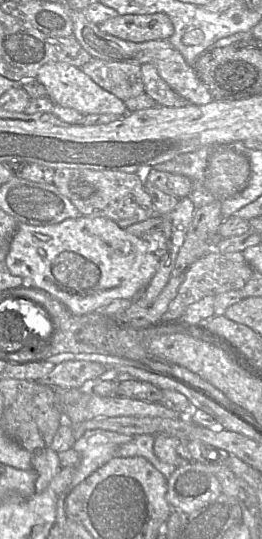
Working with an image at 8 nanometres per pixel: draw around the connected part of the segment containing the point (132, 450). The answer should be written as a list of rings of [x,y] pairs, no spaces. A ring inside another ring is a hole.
[[[140,434],[133,436],[132,440],[121,445],[115,452],[115,457],[144,457],[147,459],[166,479],[175,471],[176,466],[162,462],[154,454],[154,435]]]

